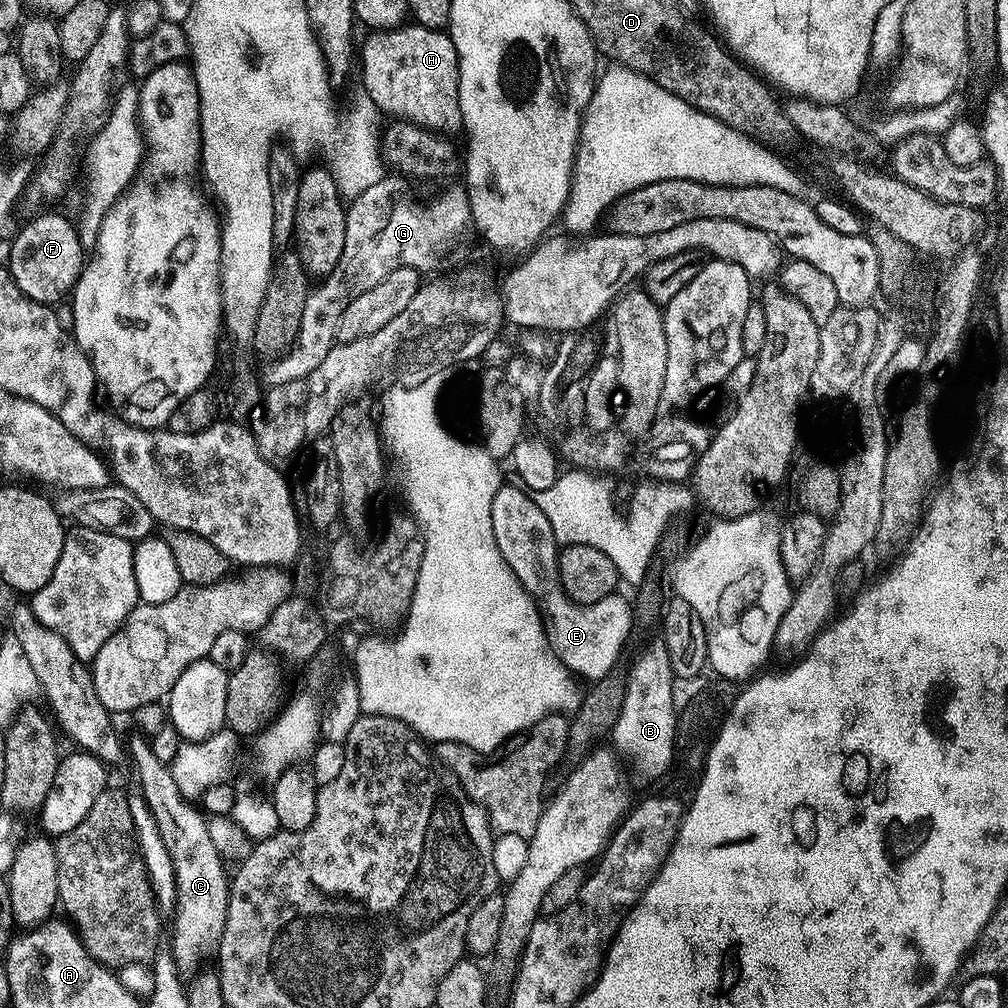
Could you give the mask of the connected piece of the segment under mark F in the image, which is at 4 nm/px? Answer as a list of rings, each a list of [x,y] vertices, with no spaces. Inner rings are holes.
[[[48,212],[45,216],[36,216],[16,237],[12,240],[12,249],[8,252],[6,267],[8,273],[14,278],[18,290],[26,294],[34,302],[55,306],[71,293],[76,284],[76,279],[80,276],[80,271],[86,263],[86,249],[82,243],[81,235],[76,232],[73,226],[62,216],[55,216]]]

